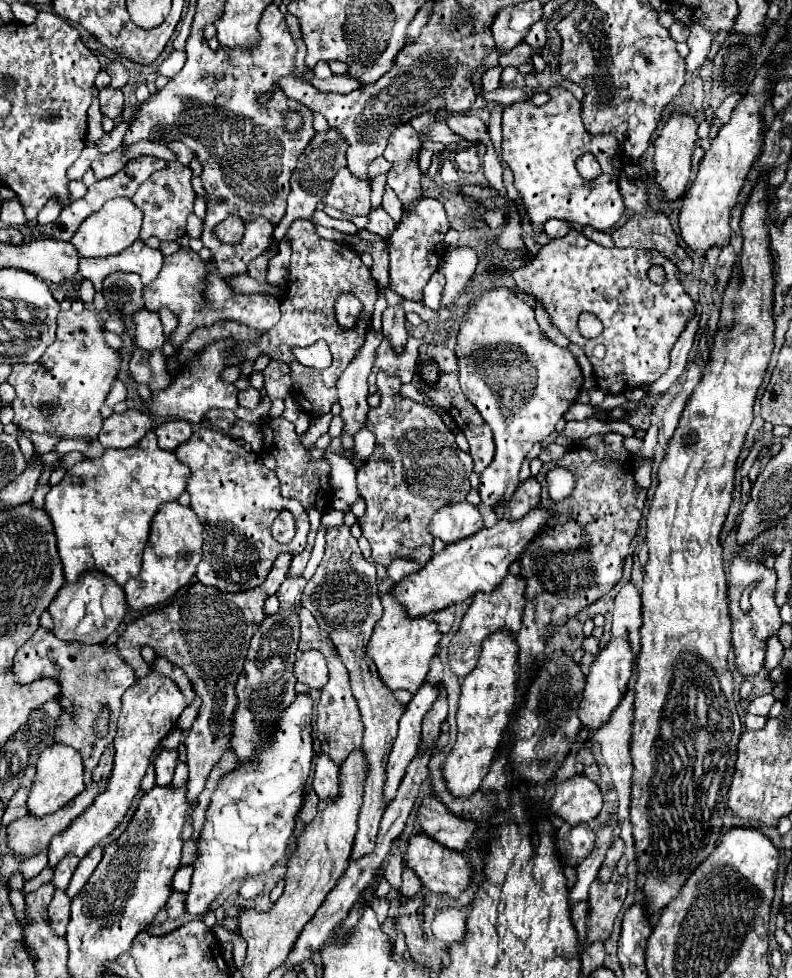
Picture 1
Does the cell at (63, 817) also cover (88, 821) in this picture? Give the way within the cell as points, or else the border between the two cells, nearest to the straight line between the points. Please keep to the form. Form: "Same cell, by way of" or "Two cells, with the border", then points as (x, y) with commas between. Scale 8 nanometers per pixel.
Two cells, with the border (46, 852), (50, 841), (58, 833), (67, 829), (68, 825), (78, 815), (86, 811), (94, 802), (94, 799), (105, 790), (107, 780)

